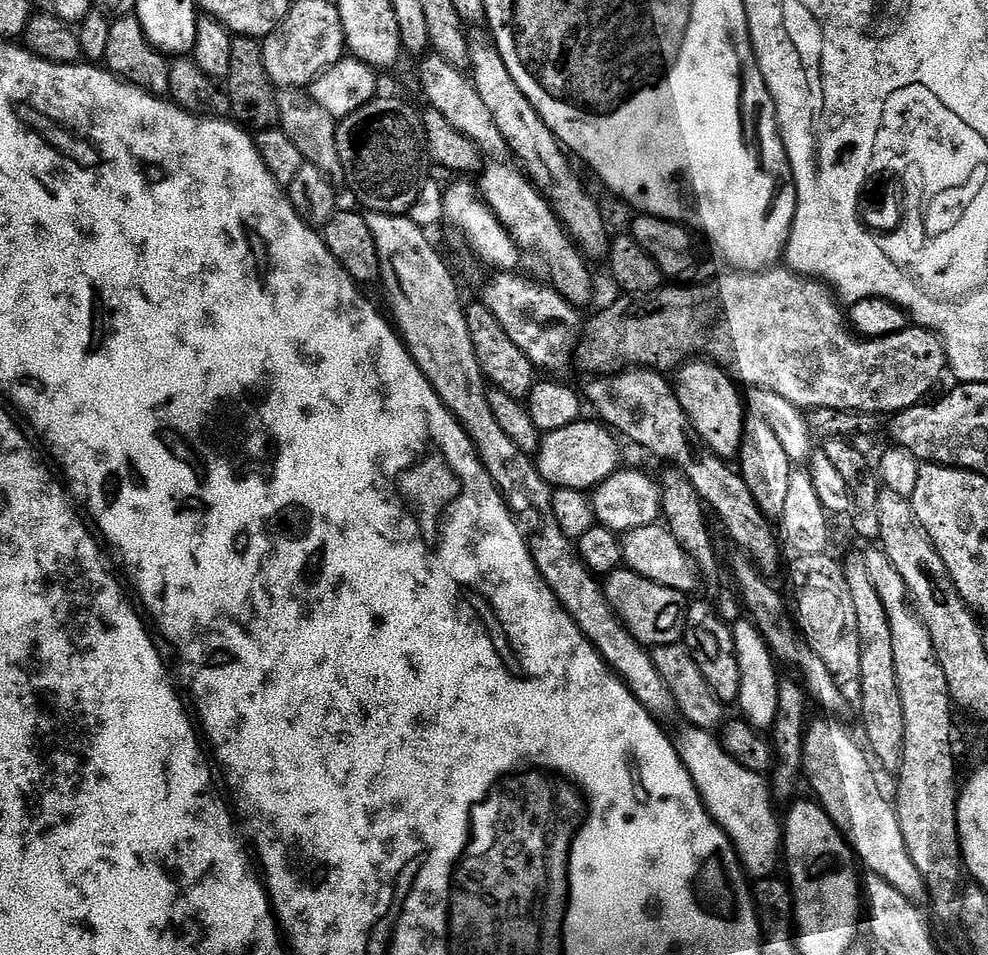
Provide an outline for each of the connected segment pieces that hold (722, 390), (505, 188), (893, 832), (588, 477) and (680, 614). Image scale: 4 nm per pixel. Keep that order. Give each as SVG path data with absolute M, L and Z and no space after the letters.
M711 362L685 363L678 374L680 377L674 380L676 396L680 400L682 410L686 410L696 433L712 453L721 458L735 457L740 451L740 443L744 441L746 419L744 404L740 401L741 389L724 369L717 368Z
M504 164L485 167L480 178L478 191L484 203L500 219L500 225L512 235L521 249L529 248L544 259L552 275L551 287L556 289L557 294L573 306L591 305L593 273L588 273L588 266L580 257L581 251L557 219L540 189L521 171L515 172Z
M824 718L807 725L804 733L803 771L816 791L815 799L827 812L836 827L844 833L844 839L852 846L859 863L868 867L874 876L881 876L898 894L913 902L926 896L924 879L918 874L918 866L908 857L906 842L898 826L893 801L880 793L880 784L872 773L873 761L869 753L843 728L836 718Z
M577 422L562 430L554 430L541 439L534 463L540 469L541 479L548 486L555 486L557 489L592 490L621 467L621 445L617 437L603 423L584 423Z
M627 566L616 568L603 581L604 597L612 603L612 608L620 621L628 627L628 633L638 643L645 646L659 646L661 644L679 644L684 635L684 625L688 619L685 593L678 590L663 588L658 582L650 582Z

